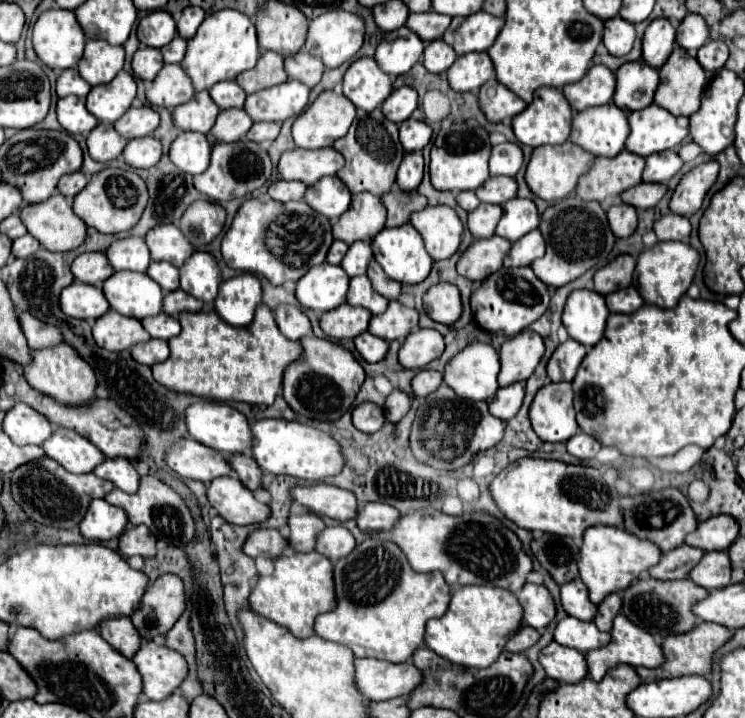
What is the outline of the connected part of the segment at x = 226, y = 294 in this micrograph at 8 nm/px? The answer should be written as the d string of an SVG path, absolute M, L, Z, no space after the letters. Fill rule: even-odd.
M238 274L238 276L234 276L230 280L224 280L220 284L220 294L216 296L214 310L230 326L248 326L252 322L254 310L256 310L256 306L260 302L262 302L262 286L260 286L260 280L254 274Z

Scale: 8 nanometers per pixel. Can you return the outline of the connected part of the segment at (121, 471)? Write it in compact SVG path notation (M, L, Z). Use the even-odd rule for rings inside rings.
M116 458L116 460L106 460L104 464L100 464L94 474L98 478L104 478L104 480L110 480L116 488L124 490L126 494L134 494L138 490L138 482L140 482L140 476L138 472L134 470L134 466L124 460L124 458Z

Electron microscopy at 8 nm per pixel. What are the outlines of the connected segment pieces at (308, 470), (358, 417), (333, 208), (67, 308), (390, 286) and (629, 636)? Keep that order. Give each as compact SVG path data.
M282 418L260 420L252 424L252 434L254 434L252 454L264 472L286 474L286 476L318 482L322 478L340 474L340 470L344 468L344 456L342 456L340 444L330 434L316 430L312 426L282 420Z
M362 402L354 408L352 412L352 424L360 430L360 432L376 432L384 426L386 422L386 416L384 416L384 410L372 402Z
M324 176L320 182L316 182L316 186L308 186L304 202L322 216L336 220L350 206L350 190L338 176Z
M72 282L60 294L60 308L70 318L82 318L94 322L96 318L100 318L110 310L110 304L100 288Z
M372 258L372 262L368 264L368 278L370 278L370 282L372 282L372 286L374 286L374 290L376 290L378 294L382 294L382 296L386 296L386 298L390 298L390 300L394 300L394 298L400 296L402 284L390 280L390 278L384 274L382 266L380 266L374 258Z
M616 616L614 620L614 628L612 628L612 642L606 648L600 650L590 650L586 654L586 662L588 662L588 674L592 680L602 680L606 670L618 666L618 664L630 664L630 666L644 666L644 668L658 668L666 662L662 646L656 644L656 640L652 638L652 634L648 634L646 630L640 630L636 624L628 622L628 618L624 616Z

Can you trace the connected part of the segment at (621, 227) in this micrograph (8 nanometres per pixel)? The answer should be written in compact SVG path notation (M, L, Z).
M616 204L608 210L608 222L616 238L628 238L636 230L636 208L628 204Z

